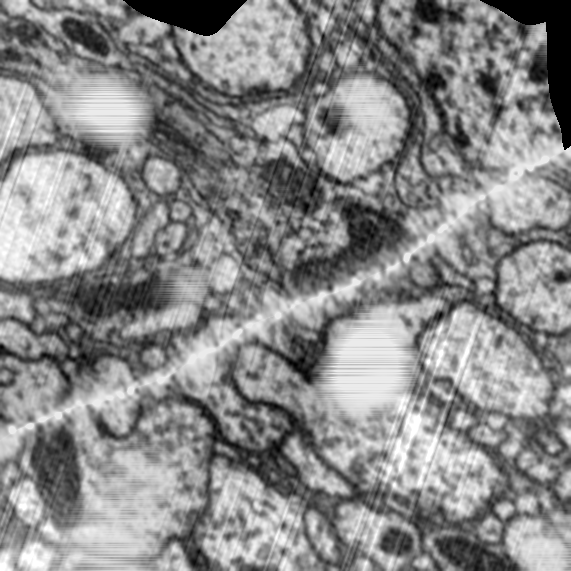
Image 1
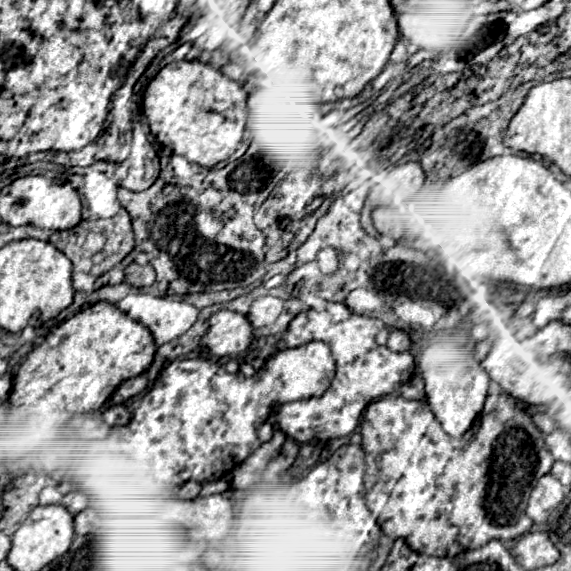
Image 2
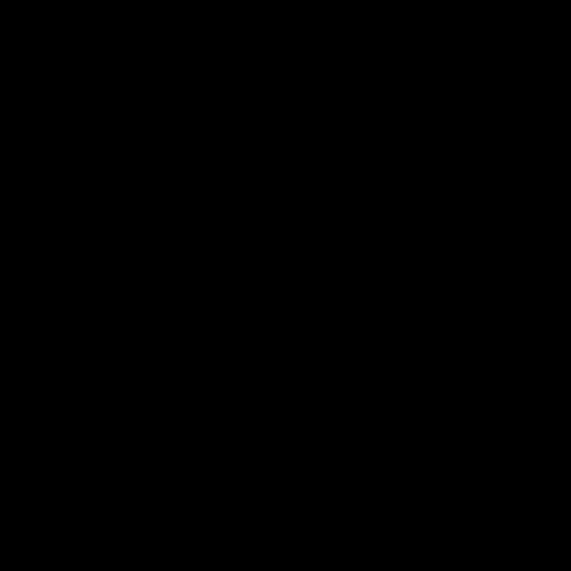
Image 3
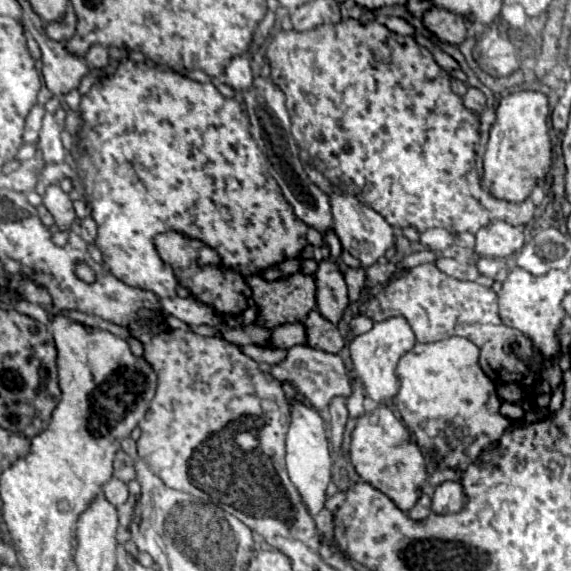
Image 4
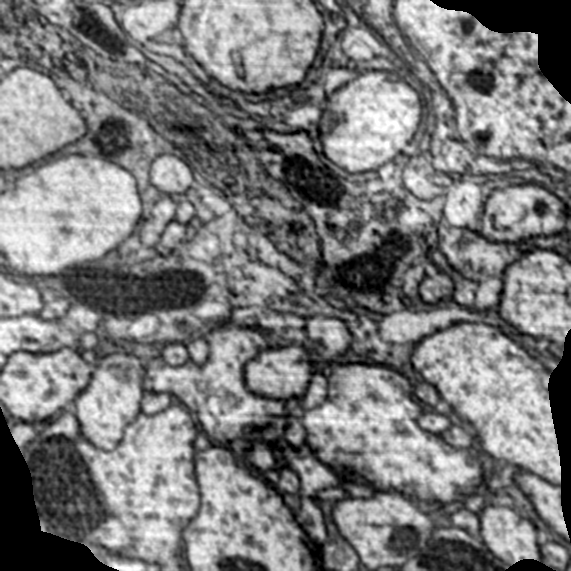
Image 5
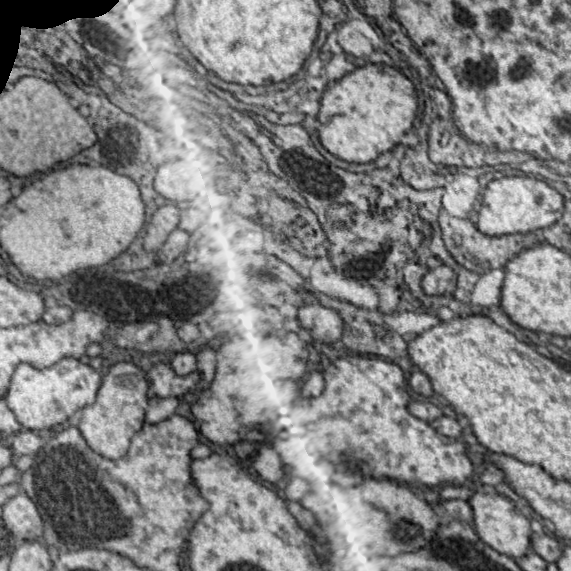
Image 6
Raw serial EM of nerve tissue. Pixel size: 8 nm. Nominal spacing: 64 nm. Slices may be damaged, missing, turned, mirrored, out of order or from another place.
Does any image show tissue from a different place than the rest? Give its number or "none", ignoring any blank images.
4

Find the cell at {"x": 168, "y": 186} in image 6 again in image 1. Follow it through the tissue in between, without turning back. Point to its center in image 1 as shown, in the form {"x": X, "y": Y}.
{"x": 163, "y": 176}

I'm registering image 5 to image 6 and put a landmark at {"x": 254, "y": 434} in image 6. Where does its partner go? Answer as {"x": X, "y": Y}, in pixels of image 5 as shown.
{"x": 249, "y": 427}

